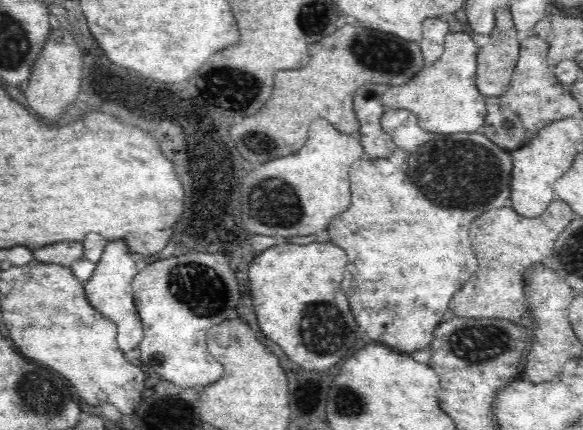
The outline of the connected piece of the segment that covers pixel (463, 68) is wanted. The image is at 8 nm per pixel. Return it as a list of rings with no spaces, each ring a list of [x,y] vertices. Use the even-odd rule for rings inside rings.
[[[448,32],[440,59],[430,65],[425,64],[412,79],[399,86],[389,86],[382,95],[382,103],[386,108],[413,111],[422,129],[435,133],[474,133],[483,126],[486,117],[486,98],[478,91],[476,85],[477,53],[479,47],[472,36],[465,32]]]

